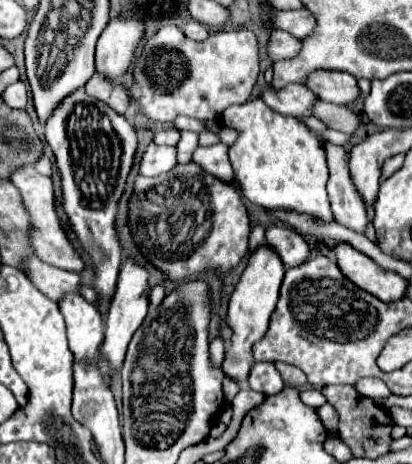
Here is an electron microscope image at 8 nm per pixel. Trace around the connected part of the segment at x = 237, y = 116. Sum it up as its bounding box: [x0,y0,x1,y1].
[221,99,335,223]

